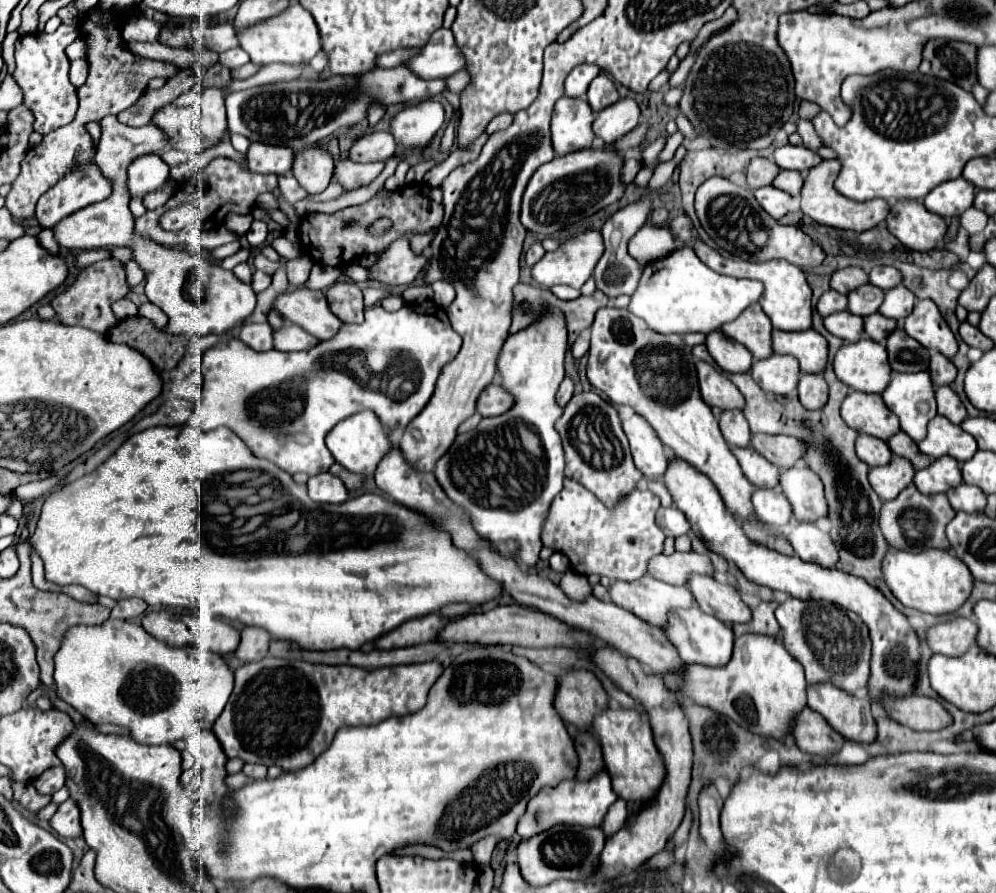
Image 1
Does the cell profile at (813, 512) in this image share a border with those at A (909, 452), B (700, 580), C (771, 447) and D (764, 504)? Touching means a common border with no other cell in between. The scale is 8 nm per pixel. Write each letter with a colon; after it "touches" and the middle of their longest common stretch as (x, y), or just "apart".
A: apart
B: apart
C: touches (787, 467)
D: touches (787, 500)

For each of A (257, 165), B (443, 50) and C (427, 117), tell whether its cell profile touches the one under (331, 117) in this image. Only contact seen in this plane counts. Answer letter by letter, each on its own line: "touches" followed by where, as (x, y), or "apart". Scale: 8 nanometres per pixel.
A: touches (274, 145)
B: touches (421, 77)
C: touches (421, 101)

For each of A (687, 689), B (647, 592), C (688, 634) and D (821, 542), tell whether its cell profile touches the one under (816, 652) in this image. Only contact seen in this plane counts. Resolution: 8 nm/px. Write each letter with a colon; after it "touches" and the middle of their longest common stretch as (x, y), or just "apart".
A: touches (795, 658)
B: apart
C: apart
D: apart

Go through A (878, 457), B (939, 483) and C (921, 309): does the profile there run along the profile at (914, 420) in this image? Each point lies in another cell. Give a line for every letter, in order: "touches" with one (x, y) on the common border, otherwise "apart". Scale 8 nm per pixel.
A: apart
B: apart
C: apart

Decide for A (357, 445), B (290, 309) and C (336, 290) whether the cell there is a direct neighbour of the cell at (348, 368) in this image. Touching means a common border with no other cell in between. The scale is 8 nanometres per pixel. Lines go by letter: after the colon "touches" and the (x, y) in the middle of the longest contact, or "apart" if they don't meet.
A: touches (344, 419)
B: touches (334, 336)
C: touches (358, 322)

